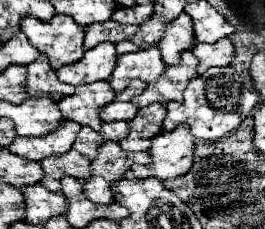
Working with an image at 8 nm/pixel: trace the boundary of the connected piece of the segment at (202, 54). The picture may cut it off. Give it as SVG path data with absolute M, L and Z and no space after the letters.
M223 38L221 42L215 42L215 44L197 44L193 48L193 54L199 60L197 72L201 74L211 66L219 66L219 68L229 66L233 60L233 44L229 38Z

